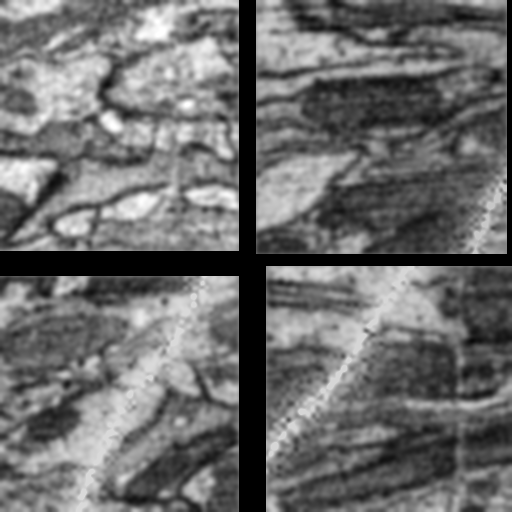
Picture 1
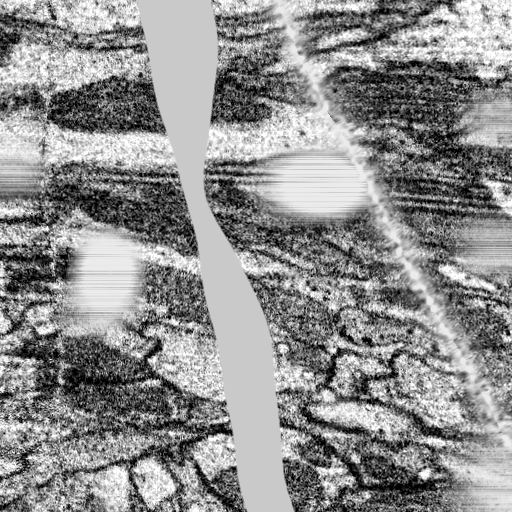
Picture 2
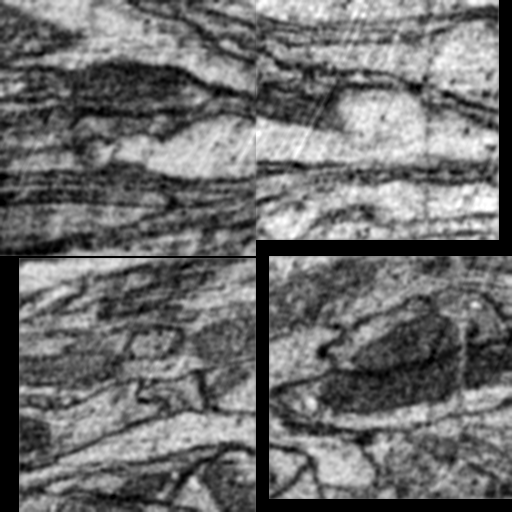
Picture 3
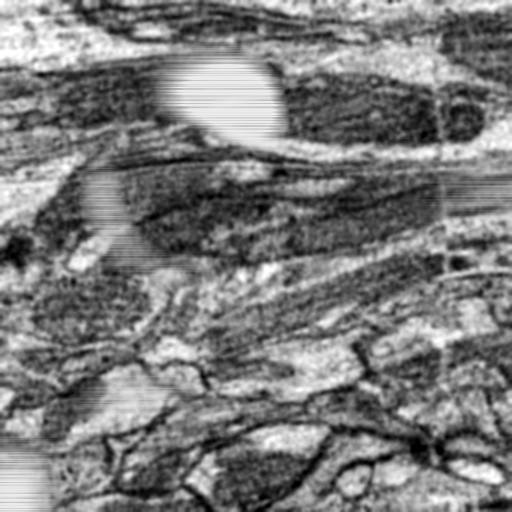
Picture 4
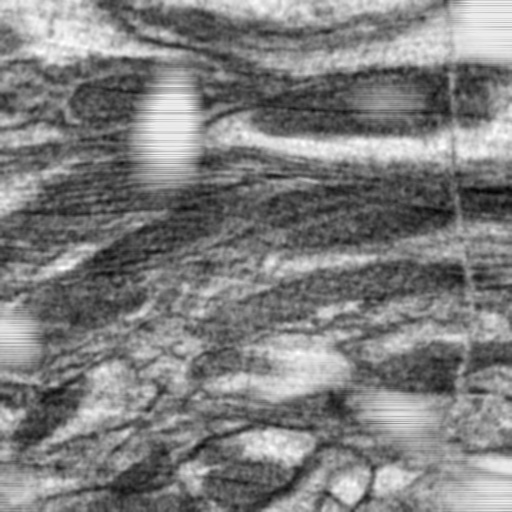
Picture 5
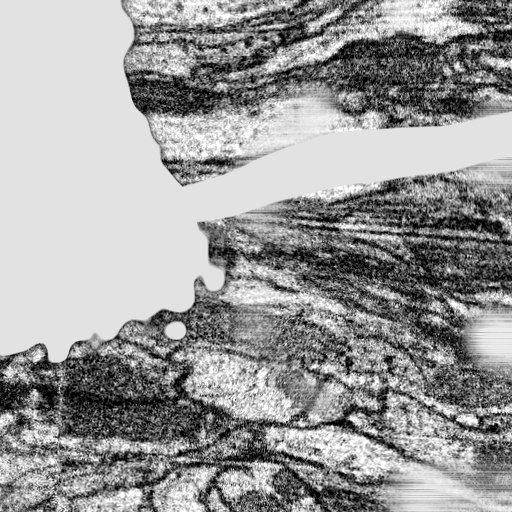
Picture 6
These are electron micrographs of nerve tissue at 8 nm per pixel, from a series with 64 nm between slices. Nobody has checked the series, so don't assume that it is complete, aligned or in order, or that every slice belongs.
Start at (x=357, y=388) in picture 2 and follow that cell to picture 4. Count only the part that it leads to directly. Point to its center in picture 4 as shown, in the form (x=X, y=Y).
(x=186, y=379)

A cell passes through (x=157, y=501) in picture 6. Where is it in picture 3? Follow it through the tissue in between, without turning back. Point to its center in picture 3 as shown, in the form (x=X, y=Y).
(x=338, y=464)

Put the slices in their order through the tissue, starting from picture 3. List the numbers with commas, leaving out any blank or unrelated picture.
3, 6, 2, 5, 4, 1

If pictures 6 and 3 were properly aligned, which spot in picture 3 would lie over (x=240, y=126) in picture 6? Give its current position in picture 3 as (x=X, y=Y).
(x=271, y=123)

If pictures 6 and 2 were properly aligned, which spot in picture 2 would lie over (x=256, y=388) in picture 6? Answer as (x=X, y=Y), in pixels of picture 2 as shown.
(x=280, y=362)

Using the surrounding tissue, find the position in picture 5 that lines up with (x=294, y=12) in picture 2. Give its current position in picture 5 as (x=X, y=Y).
(x=221, y=13)

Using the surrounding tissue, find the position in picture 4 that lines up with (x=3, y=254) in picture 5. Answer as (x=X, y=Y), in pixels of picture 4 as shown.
(x=21, y=250)

